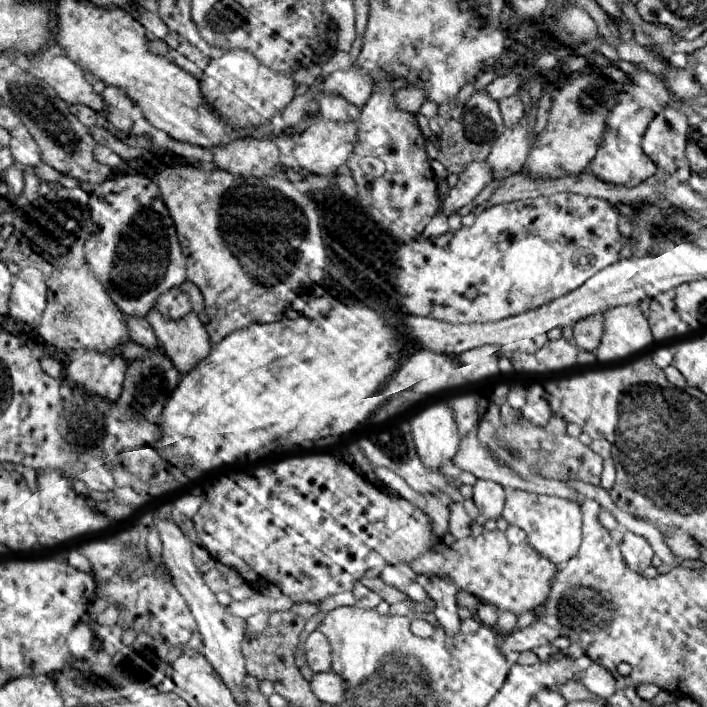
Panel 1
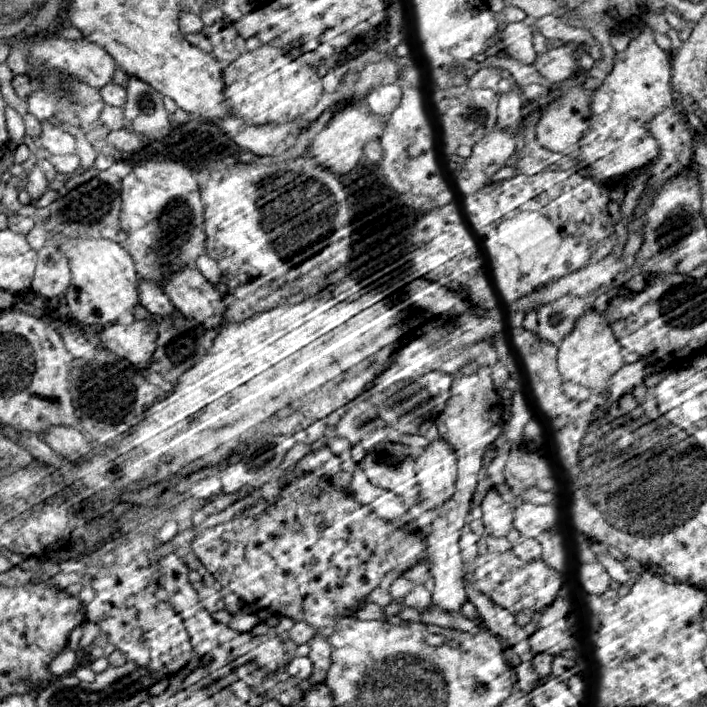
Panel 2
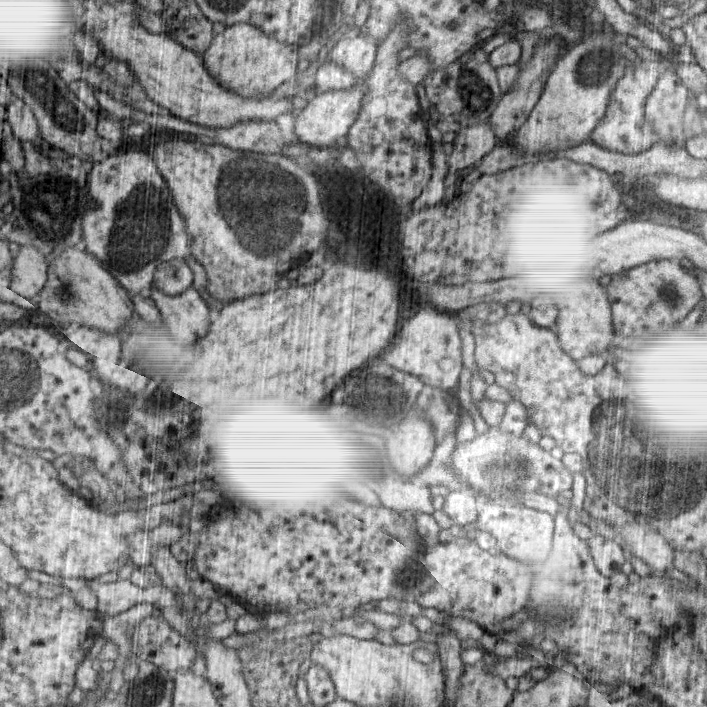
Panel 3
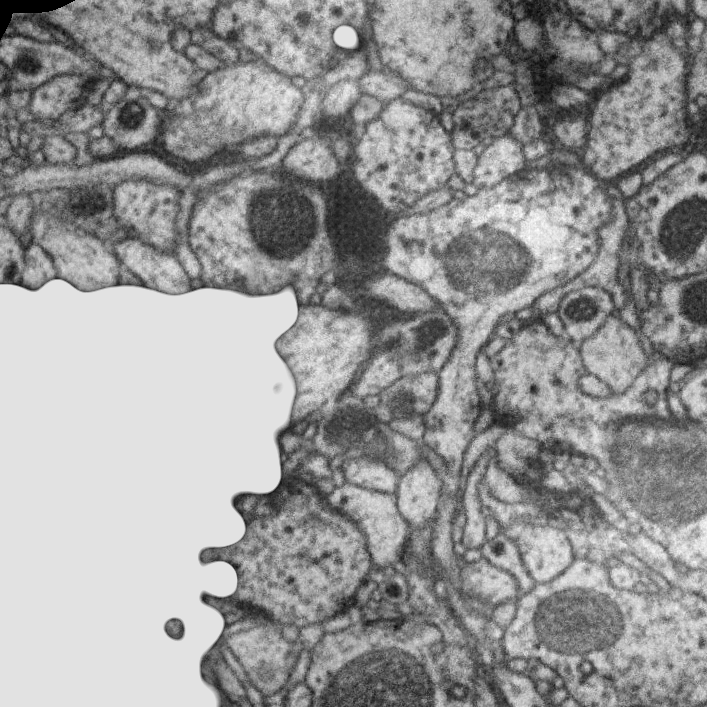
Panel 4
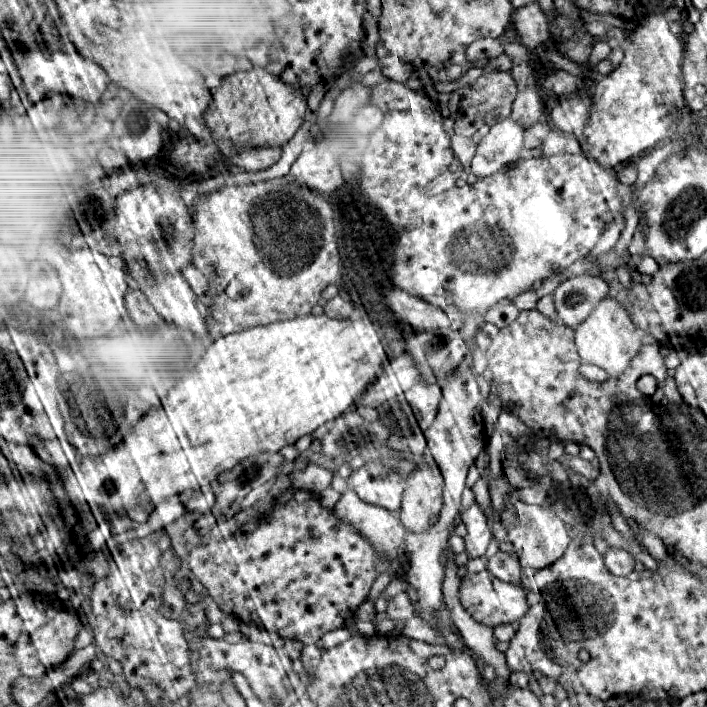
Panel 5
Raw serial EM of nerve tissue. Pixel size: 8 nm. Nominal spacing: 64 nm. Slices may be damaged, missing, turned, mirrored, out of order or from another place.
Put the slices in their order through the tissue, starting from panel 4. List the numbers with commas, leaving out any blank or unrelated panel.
4, 5, 2, 1, 3

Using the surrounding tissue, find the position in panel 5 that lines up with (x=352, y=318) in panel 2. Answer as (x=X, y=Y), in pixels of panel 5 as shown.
(x=342, y=334)

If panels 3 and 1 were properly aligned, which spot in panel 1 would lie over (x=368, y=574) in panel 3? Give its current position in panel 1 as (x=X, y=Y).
(x=366, y=542)

